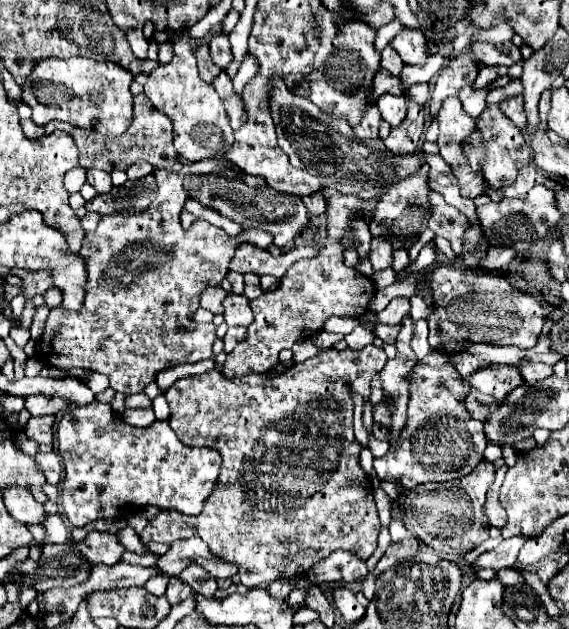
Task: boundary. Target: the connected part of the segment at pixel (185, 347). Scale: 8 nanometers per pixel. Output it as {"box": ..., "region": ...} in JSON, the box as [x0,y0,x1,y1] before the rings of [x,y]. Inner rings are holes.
{"box":[40,169,274,395],"region":[[[154,169],[154,179],[158,185],[158,195],[146,211],[130,215],[104,215],[98,229],[86,233],[80,249],[80,253],[88,259],[88,285],[84,305],[80,311],[66,311],[62,307],[52,309],[46,319],[44,335],[40,339],[40,351],[48,365],[54,365],[58,369],[82,367],[98,371],[110,379],[112,389],[124,395],[142,393],[144,387],[152,383],[160,371],[182,363],[198,363],[212,357],[216,327],[192,321],[194,311],[200,307],[200,293],[208,287],[220,287],[222,279],[228,275],[228,265],[242,243],[252,243],[260,249],[266,249],[274,241],[272,233],[256,227],[244,227],[240,235],[232,237],[224,229],[206,221],[194,221],[192,227],[184,231],[180,225],[182,201],[180,197],[168,199],[168,183],[182,183],[182,177],[168,169]],[[96,347],[100,349],[100,353],[110,355],[114,363],[122,363],[124,367],[96,367]],[[144,355],[144,367],[126,367],[126,363],[132,363],[134,357]]]}

